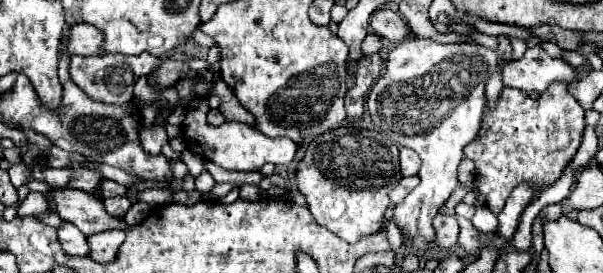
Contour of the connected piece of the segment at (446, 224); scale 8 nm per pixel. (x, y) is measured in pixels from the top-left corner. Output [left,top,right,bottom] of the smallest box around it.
[433,214,458,248]

